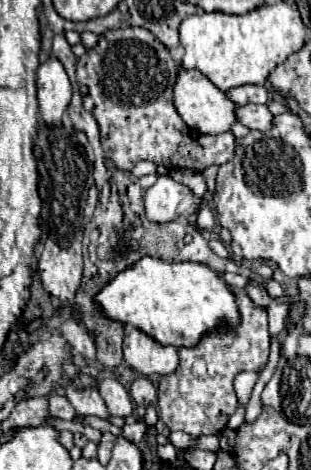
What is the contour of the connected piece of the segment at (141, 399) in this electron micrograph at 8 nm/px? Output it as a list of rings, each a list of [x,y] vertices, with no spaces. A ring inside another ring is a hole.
[[[137,377],[133,381],[133,385],[131,385],[131,397],[135,399],[137,405],[145,405],[147,407],[151,401],[157,399],[157,389],[155,389],[155,385],[153,385],[151,379]]]

